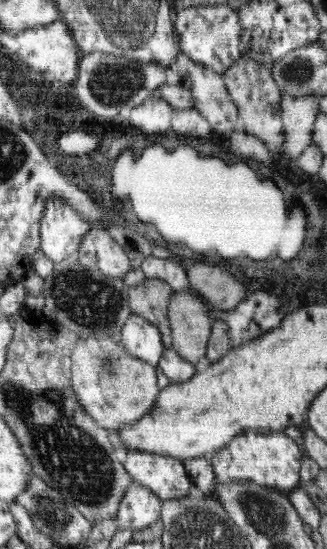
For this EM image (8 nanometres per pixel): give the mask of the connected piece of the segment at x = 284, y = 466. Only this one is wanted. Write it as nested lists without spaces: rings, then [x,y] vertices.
[[[245,431],[232,439],[227,448],[216,450],[208,456],[214,472],[214,489],[211,495],[217,494],[215,488],[218,483],[229,483],[230,481],[252,481],[260,486],[289,493],[300,486],[302,455],[297,443],[283,432]]]

